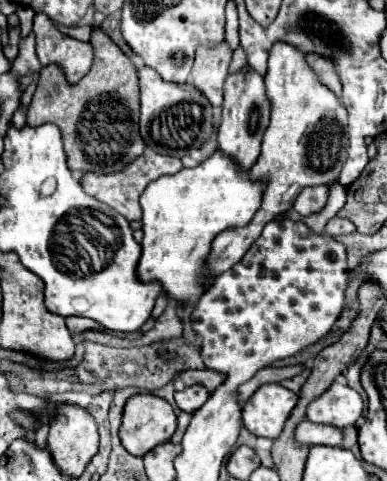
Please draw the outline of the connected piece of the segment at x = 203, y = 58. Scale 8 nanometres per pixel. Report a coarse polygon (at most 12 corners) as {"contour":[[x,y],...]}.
{"contour":[[226,42],[200,48],[190,74],[212,106],[222,106],[232,60]]}

